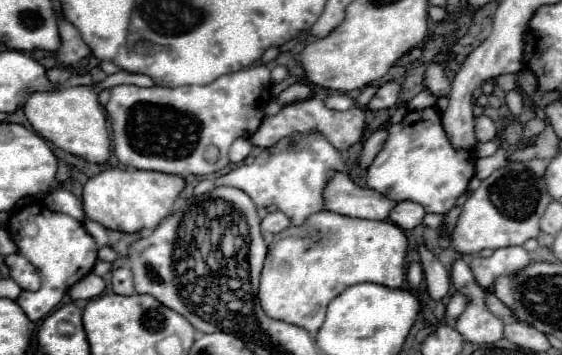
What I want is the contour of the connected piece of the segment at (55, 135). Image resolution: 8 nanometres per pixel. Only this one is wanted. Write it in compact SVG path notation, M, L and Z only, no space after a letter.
M117 71L115 75L109 75L105 81L97 83L95 87L57 87L51 91L33 91L27 95L23 111L31 127L43 139L51 141L55 147L67 153L73 153L77 157L85 157L91 163L105 163L109 159L109 131L107 131L107 119L99 105L99 93L103 91L103 87L109 89L121 83L133 83L139 87L155 87L155 81L147 75Z

